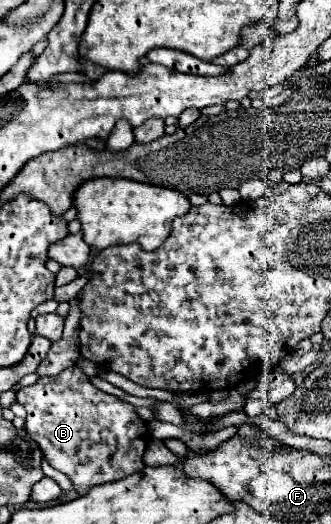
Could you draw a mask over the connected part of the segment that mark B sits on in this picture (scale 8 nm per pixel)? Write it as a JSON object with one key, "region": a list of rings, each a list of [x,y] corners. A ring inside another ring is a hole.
{"region":[[[76,365],[70,369],[64,369],[56,377],[42,377],[38,383],[22,387],[16,399],[28,411],[28,417],[26,417],[28,435],[40,445],[50,465],[62,471],[64,475],[68,475],[68,479],[72,481],[72,487],[80,495],[86,495],[96,485],[124,479],[146,467],[142,457],[150,439],[148,423],[136,413],[136,409],[130,403],[96,389]]]}

